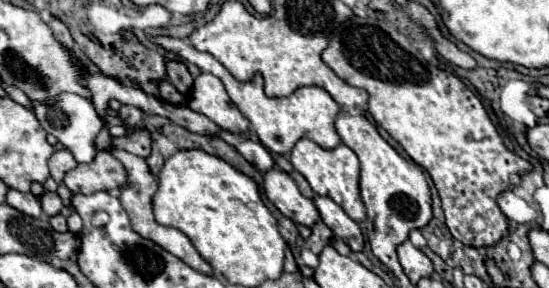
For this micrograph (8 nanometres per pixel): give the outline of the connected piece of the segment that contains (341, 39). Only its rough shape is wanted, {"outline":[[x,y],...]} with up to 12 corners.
{"outline":[[388,20],[322,60],[430,174],[462,244],[508,230],[496,196],[532,166],[476,94]]}

